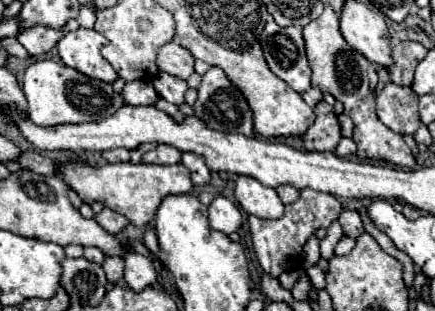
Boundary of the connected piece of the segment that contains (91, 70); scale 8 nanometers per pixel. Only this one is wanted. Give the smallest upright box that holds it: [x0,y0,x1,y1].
[59,27,119,83]

